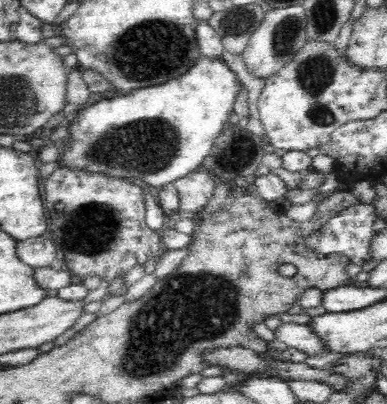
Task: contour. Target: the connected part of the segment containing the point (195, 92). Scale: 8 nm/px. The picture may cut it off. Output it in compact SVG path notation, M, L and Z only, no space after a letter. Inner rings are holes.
M200 56L184 75L171 79L163 85L155 85L133 91L129 97L103 99L90 107L81 109L72 117L69 134L73 145L58 160L59 165L75 166L86 171L99 171L127 181L143 184L154 191L163 185L174 183L193 171L202 169L215 139L229 124L236 102L242 97L244 86L237 73L221 57Z

